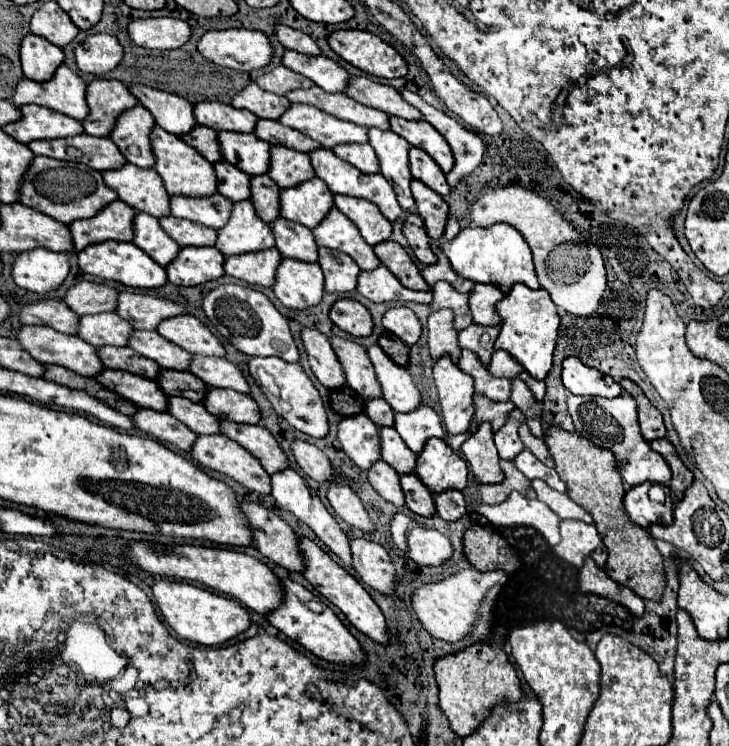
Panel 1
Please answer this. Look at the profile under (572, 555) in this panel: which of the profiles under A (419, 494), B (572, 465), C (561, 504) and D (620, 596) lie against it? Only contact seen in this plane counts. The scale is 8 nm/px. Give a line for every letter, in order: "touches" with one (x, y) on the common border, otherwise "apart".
A: apart
B: touches (603, 543)
C: touches (577, 520)
D: touches (593, 560)

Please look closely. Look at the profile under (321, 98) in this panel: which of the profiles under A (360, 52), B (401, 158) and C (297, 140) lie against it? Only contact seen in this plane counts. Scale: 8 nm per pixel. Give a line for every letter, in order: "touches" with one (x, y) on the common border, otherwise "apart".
A: apart
B: touches (378, 128)
C: apart

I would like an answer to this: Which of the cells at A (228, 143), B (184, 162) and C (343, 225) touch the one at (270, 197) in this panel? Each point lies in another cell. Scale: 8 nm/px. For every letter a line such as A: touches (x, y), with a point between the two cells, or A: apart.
A: touches (258, 174)
B: apart
C: apart

